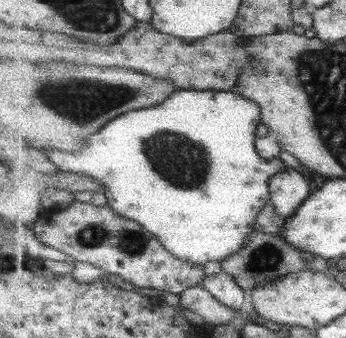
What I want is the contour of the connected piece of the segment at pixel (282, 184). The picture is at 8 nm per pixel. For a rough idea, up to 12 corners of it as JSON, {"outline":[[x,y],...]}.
{"outline":[[284,167],[269,180],[270,202],[284,220],[312,190],[304,168]]}

